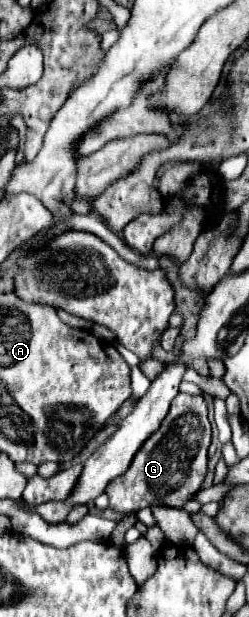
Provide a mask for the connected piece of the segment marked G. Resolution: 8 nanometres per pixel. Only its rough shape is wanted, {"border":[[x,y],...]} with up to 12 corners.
{"border":[[177,394],[109,508],[183,508],[207,474],[203,396]]}

